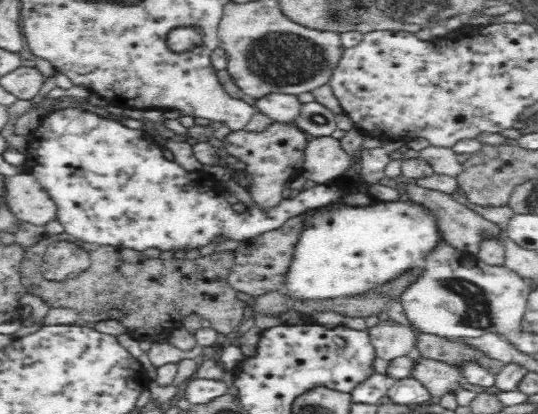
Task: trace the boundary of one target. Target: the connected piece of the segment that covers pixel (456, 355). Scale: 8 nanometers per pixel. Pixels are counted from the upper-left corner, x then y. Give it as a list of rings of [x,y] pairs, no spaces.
[[[429,333],[417,336],[416,347],[422,359],[434,360],[445,364],[452,364],[462,368],[464,364],[476,364],[492,375],[498,374],[503,363],[484,357],[481,352],[473,350],[464,343],[451,342],[449,339],[438,338]]]

